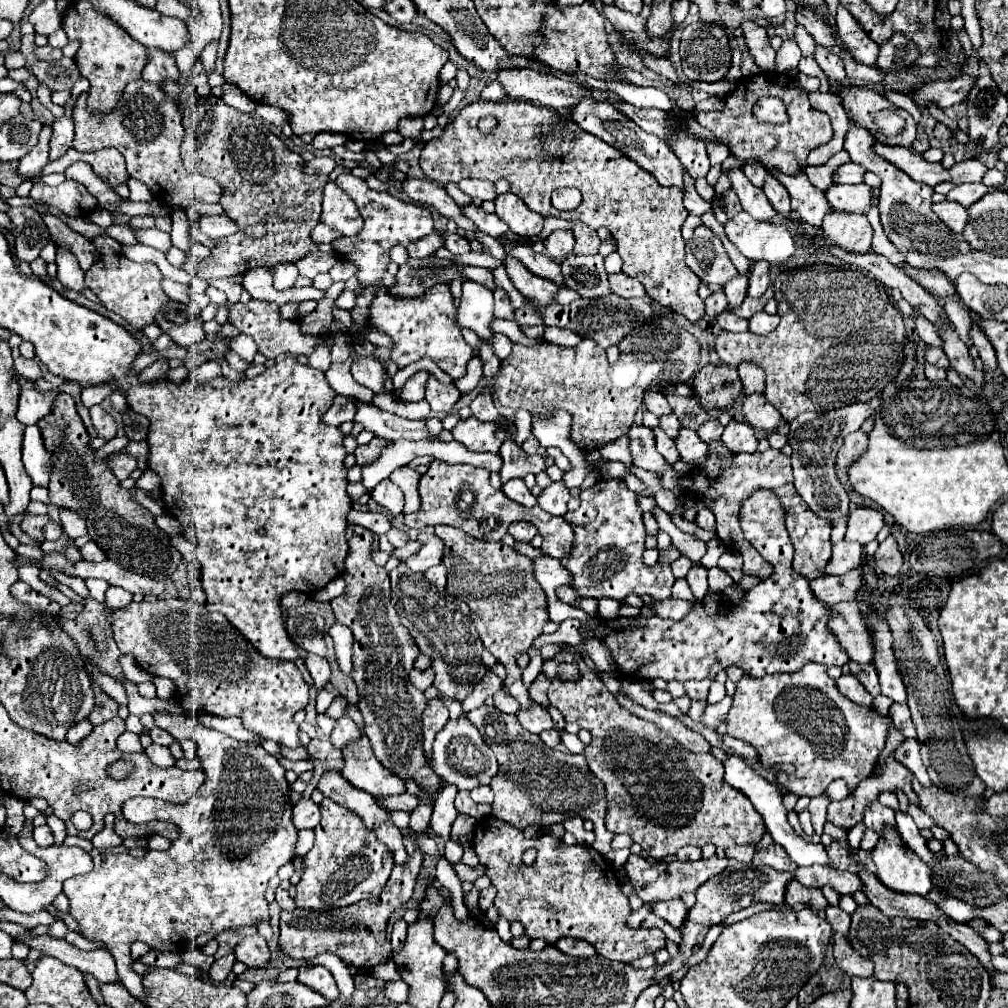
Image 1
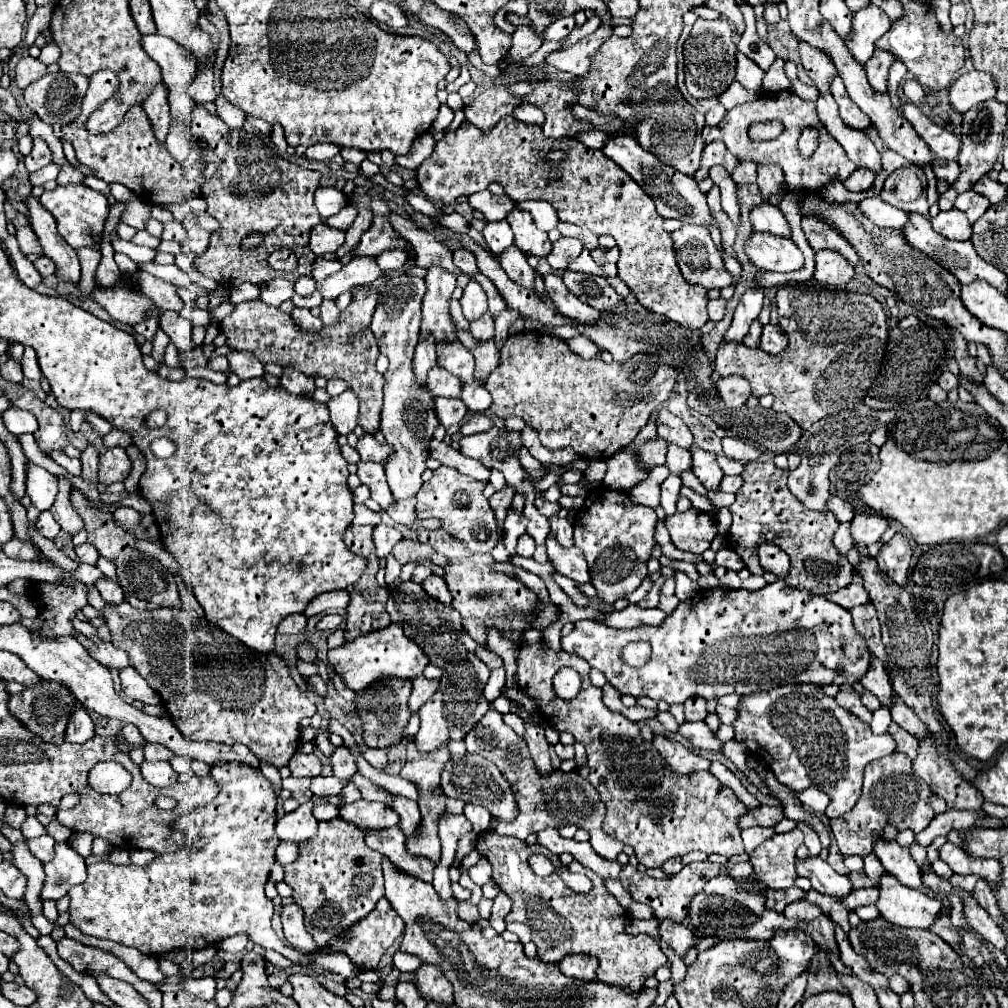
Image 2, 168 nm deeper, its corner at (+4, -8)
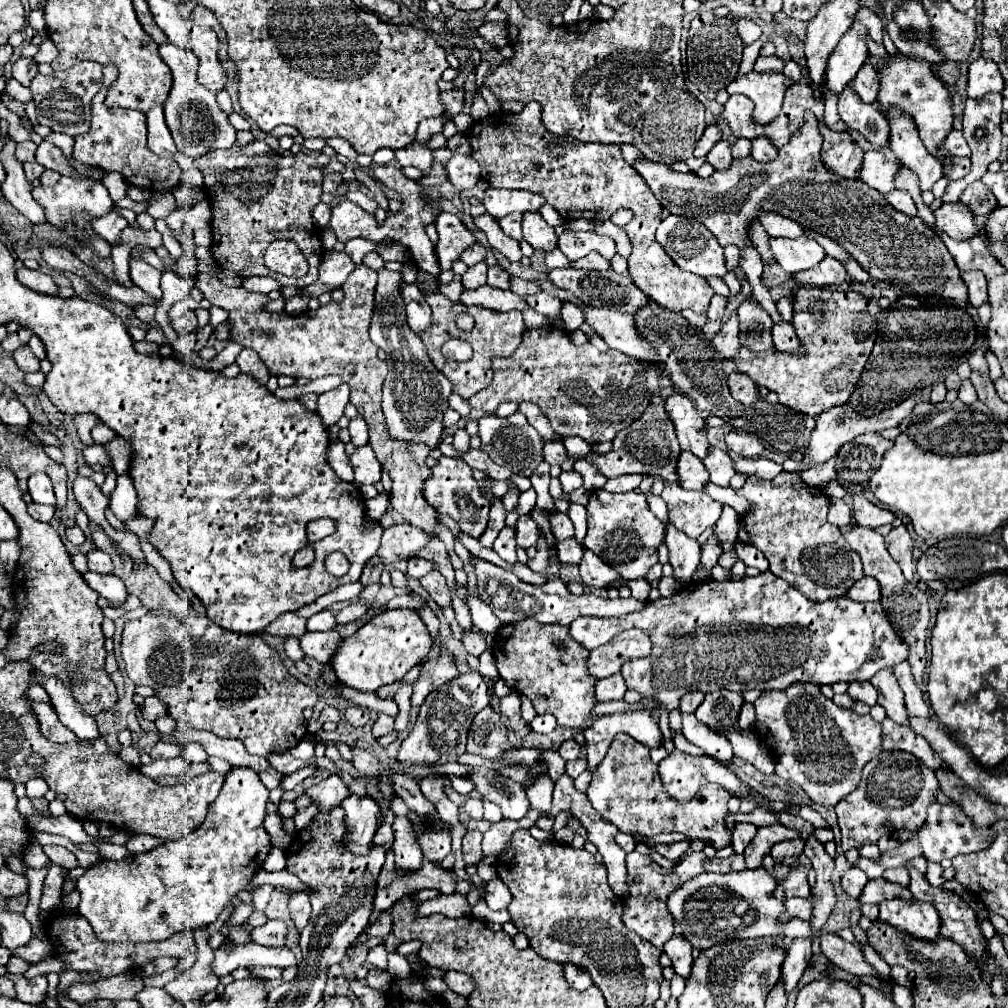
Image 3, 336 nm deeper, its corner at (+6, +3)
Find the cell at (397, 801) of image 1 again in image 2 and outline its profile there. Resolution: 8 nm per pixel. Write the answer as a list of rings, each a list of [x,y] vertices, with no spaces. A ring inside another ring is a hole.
[[[364,799],[342,805],[340,817],[344,821],[356,823],[358,827],[368,827],[368,829],[384,829],[384,827],[398,825],[398,821],[400,821],[394,809],[386,807],[384,803],[364,801]]]

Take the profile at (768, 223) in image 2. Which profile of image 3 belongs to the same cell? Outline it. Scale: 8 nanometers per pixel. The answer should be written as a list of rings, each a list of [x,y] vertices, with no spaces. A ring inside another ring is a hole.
[[[760,214],[760,224],[772,238],[800,238],[804,234],[804,228],[784,216],[774,216],[774,214]]]

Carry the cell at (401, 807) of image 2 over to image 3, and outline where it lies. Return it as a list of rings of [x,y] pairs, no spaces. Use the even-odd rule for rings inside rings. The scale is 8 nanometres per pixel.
[[[424,832],[424,836],[420,836],[420,846],[430,862],[440,864],[450,854],[452,840],[448,832]]]

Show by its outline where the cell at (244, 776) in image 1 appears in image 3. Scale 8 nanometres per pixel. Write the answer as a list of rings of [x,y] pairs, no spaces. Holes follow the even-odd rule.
[[[232,768],[232,772],[226,774],[220,796],[212,804],[206,820],[190,836],[176,842],[166,842],[162,848],[154,848],[152,852],[140,856],[128,856],[120,862],[100,860],[98,864],[90,866],[86,874],[78,878],[76,888],[82,896],[78,912],[90,922],[96,938],[114,944],[162,942],[176,932],[212,924],[230,904],[232,896],[236,896],[240,890],[254,888],[250,886],[250,880],[260,870],[272,848],[270,836],[264,830],[268,794],[270,792],[264,788],[264,784],[260,784],[256,772],[250,772],[250,768]]]

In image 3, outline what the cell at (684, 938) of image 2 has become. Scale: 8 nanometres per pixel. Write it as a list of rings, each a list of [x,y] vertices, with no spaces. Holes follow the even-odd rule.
[[[674,936],[664,946],[664,952],[670,956],[674,972],[686,980],[688,974],[690,974],[690,970],[692,970],[692,962],[694,962],[694,958],[692,958],[692,946],[686,942],[686,938],[684,936]]]

